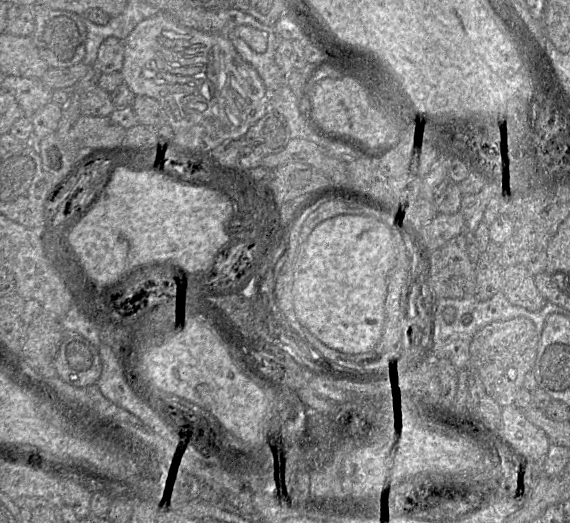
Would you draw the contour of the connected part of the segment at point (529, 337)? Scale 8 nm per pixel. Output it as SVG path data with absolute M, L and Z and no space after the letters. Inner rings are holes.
M526 317L490 323L479 330L470 344L471 366L480 376L486 393L501 407L513 405L526 373L533 369L539 337Z

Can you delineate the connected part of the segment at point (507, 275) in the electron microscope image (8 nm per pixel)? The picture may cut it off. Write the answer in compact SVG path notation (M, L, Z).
M513 265L503 269L503 289L508 301L529 311L541 310L547 300L534 282L526 266Z

